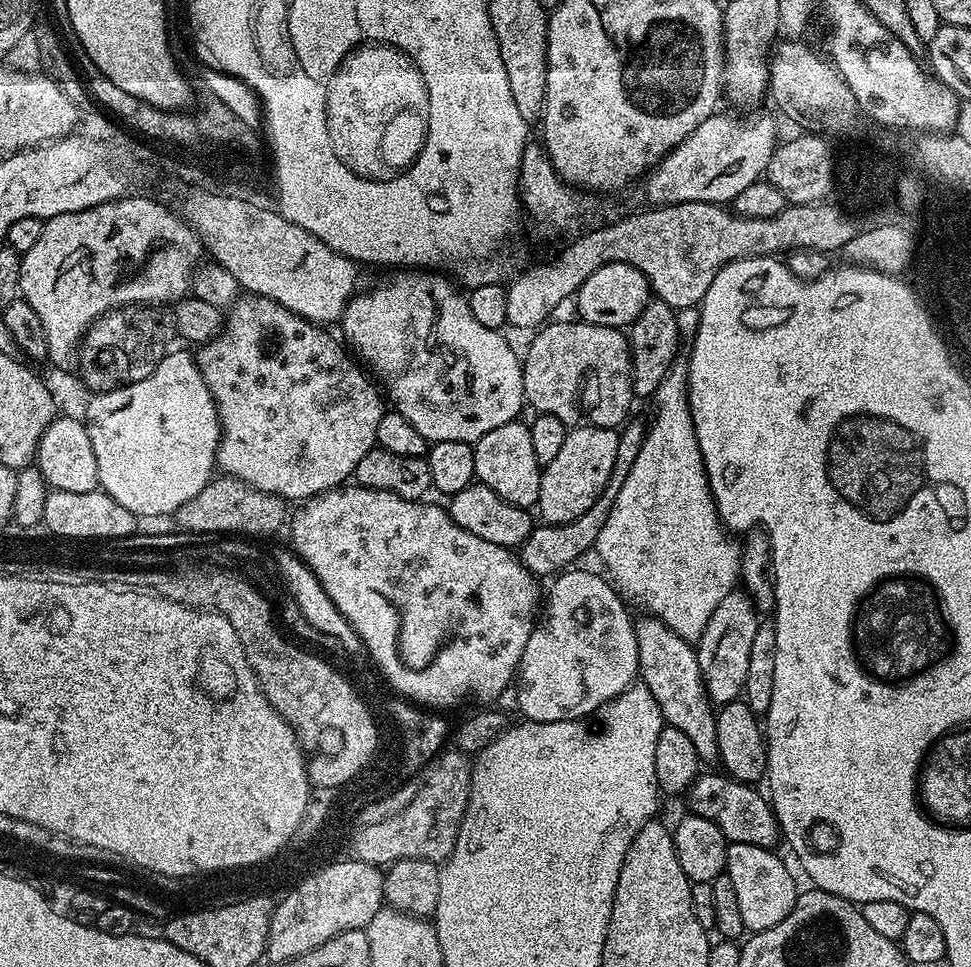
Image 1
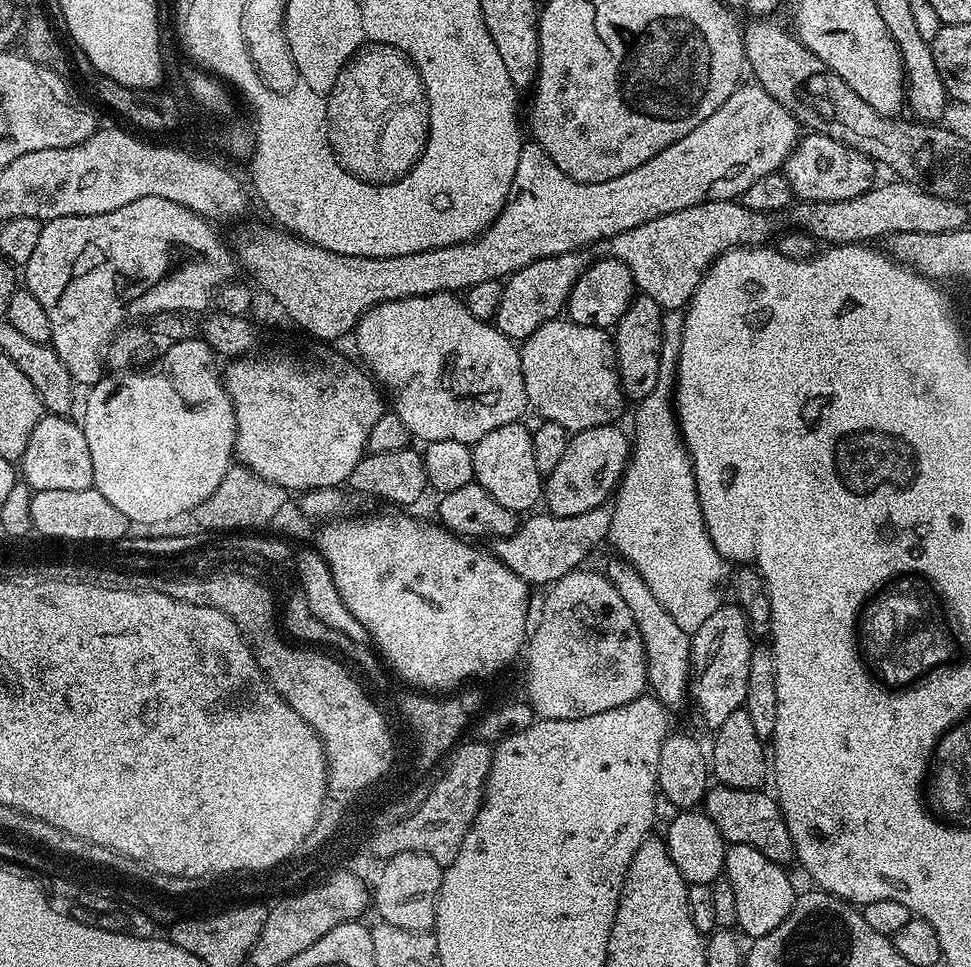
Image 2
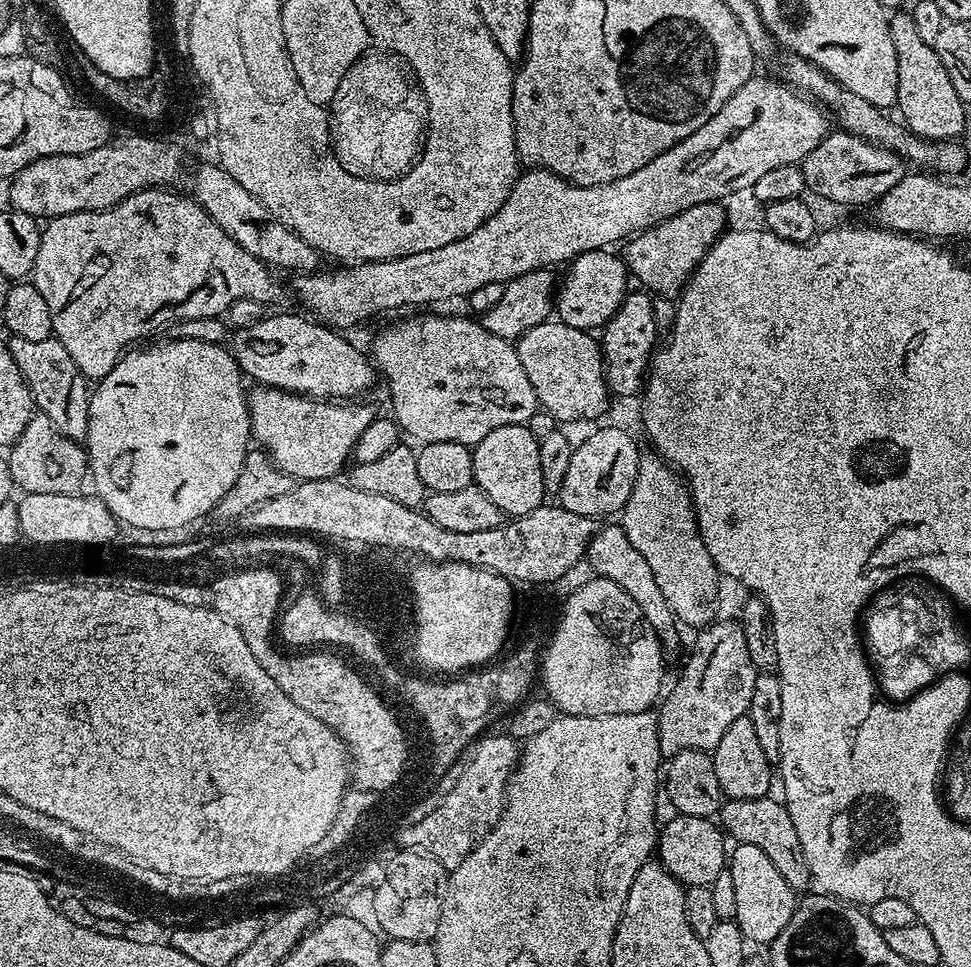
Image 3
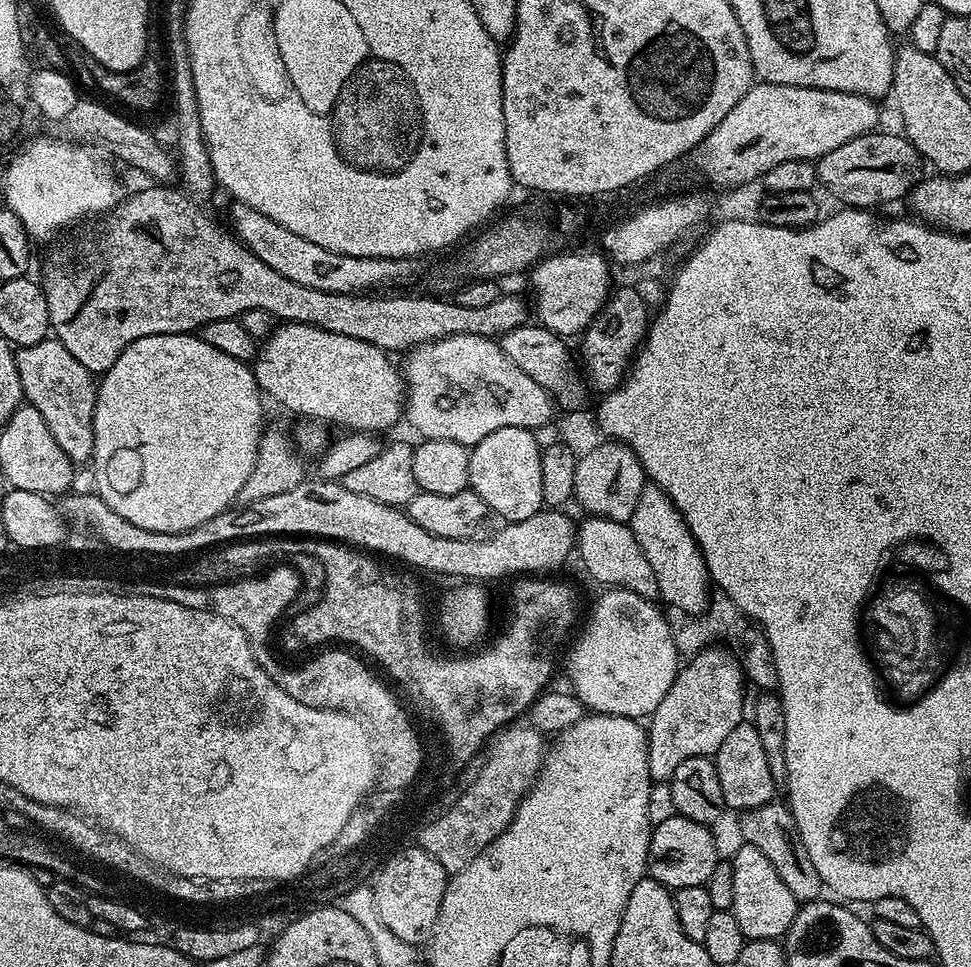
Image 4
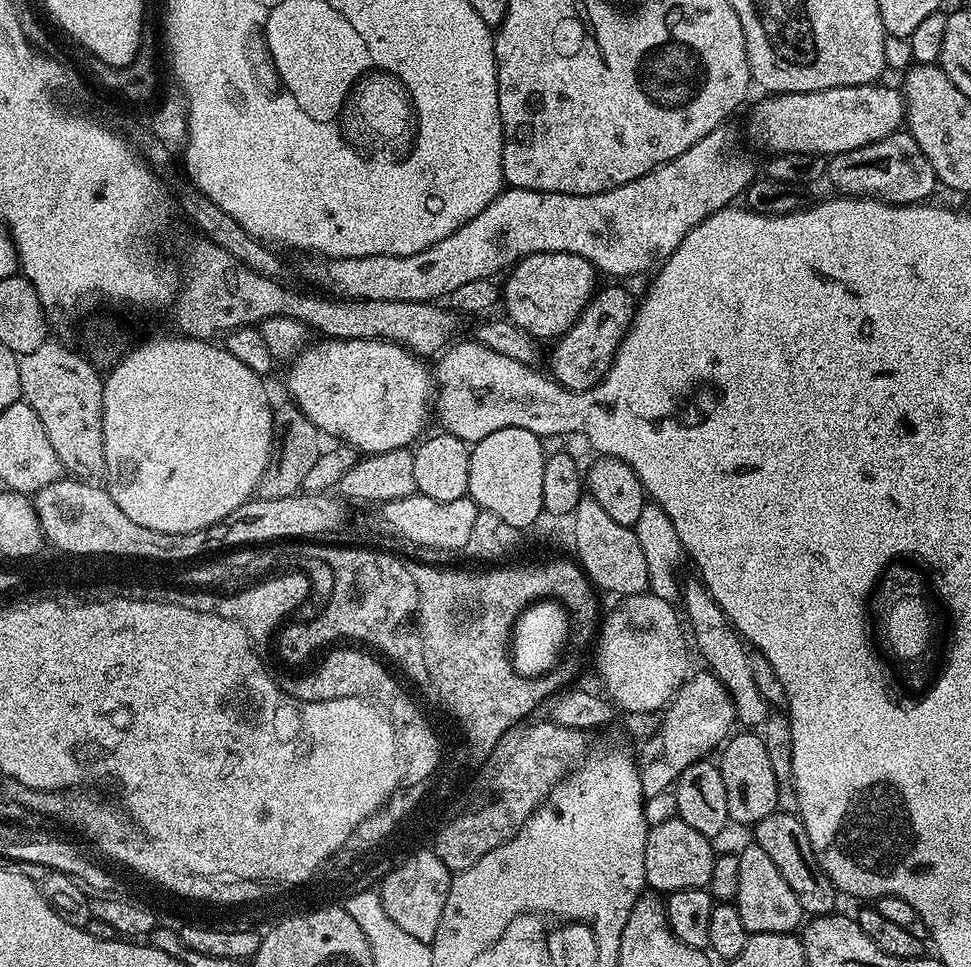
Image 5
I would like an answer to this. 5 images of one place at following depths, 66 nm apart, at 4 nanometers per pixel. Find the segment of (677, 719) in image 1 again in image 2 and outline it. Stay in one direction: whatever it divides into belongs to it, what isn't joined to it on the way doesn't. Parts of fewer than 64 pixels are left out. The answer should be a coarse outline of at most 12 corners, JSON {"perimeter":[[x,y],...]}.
{"perimeter":[[623,558],[606,575],[638,624],[647,687],[690,696],[692,637]]}

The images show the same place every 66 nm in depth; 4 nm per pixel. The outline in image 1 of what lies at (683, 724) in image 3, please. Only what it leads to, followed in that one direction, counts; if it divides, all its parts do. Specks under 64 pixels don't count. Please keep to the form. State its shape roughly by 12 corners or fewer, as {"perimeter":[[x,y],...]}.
{"perimeter":[[748,593],[718,602],[695,649],[713,705],[741,699],[761,617]]}

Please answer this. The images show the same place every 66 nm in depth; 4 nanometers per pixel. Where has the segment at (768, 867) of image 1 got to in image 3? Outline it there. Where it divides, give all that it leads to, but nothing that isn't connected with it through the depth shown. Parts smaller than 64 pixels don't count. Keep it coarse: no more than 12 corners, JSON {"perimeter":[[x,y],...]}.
{"perimeter":[[758,846],[726,860],[749,945],[782,934],[797,893]]}

